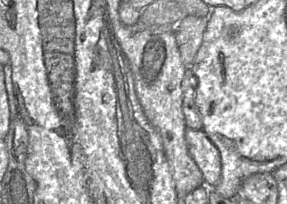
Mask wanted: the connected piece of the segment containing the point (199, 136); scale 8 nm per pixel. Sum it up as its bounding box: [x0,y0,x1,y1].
[185,127,221,188]

